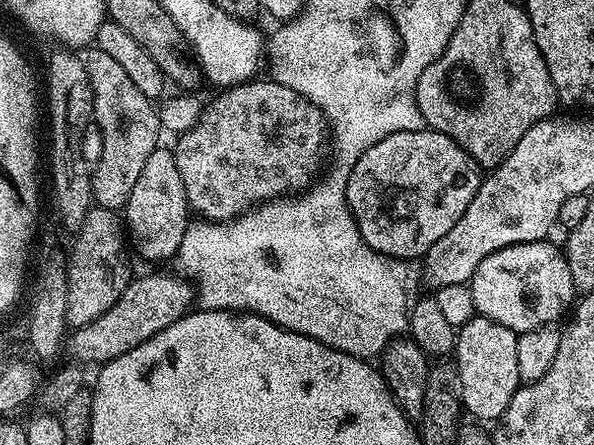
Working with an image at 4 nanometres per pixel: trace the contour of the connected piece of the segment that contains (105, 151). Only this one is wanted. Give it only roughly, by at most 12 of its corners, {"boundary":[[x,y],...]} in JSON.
{"boundary":[[106,50],[83,59],[95,207],[119,213],[161,143],[157,105]]}

